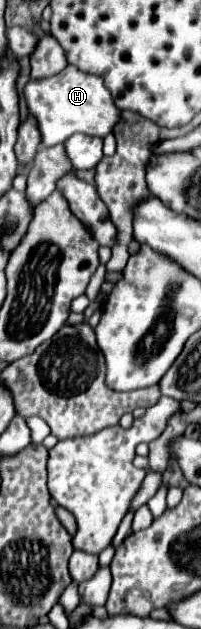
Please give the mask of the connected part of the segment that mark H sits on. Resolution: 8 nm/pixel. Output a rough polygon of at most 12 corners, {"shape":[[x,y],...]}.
{"shape":[[67,65],[23,87],[41,145],[105,137],[119,109],[101,77]]}

